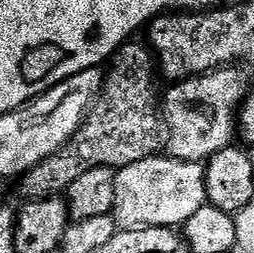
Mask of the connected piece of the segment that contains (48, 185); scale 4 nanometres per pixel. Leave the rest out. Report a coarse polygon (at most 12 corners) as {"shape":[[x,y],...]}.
{"shape":[[132,39],[80,130],[23,174],[59,197],[94,167],[117,171],[166,141],[158,62]]}

